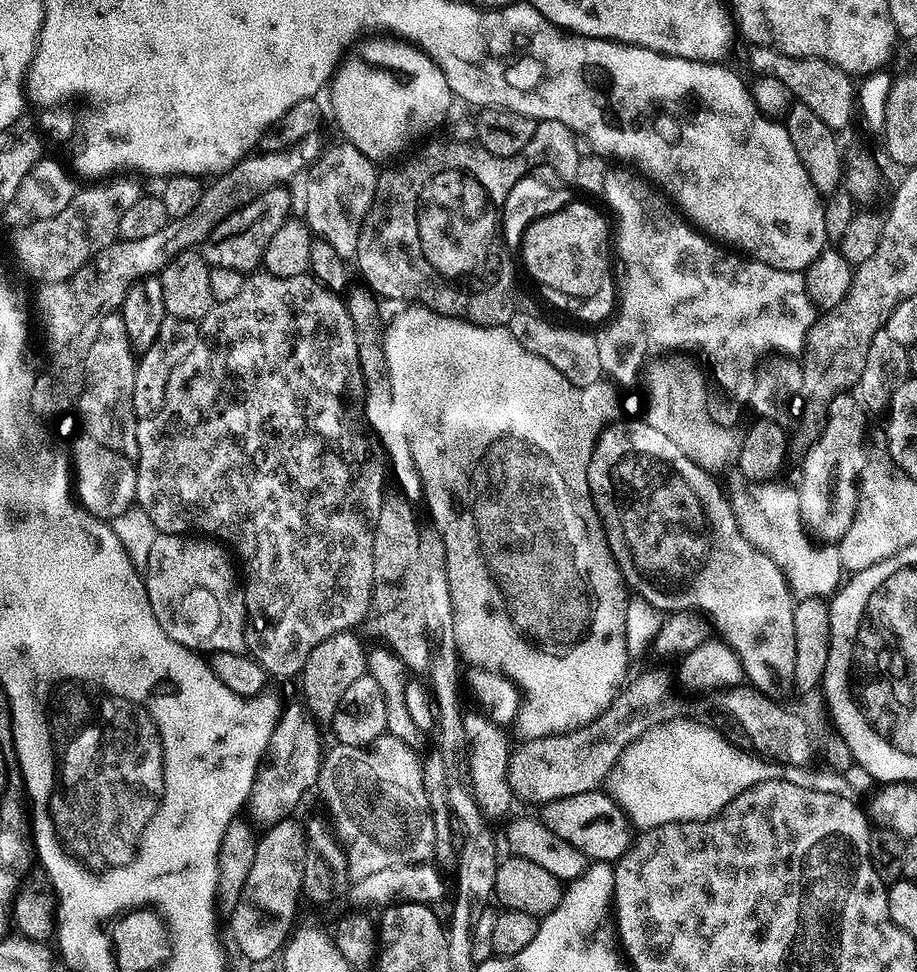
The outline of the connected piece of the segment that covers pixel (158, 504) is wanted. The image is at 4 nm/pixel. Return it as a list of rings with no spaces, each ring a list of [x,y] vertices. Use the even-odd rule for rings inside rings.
[[[260,270],[245,279],[242,294],[230,302],[213,303],[212,309],[198,323],[200,341],[194,350],[190,350],[190,354],[186,354],[186,358],[182,358],[182,362],[178,362],[178,366],[174,366],[170,382],[166,382],[166,398],[162,402],[162,410],[136,421],[138,454],[134,458],[135,503],[146,510],[146,514],[150,514],[150,522],[154,522],[157,533],[170,536],[203,534],[223,542],[237,557],[241,556],[238,568],[242,573],[246,613],[245,649],[269,677],[296,678],[303,670],[306,658],[310,658],[310,650],[314,650],[318,642],[326,642],[326,638],[339,632],[359,629],[371,610],[374,536],[378,514],[382,513],[386,495],[386,464],[374,444],[372,449],[372,444],[368,441],[370,432],[364,419],[364,379],[358,366],[358,338],[354,334],[354,322],[350,322],[347,303],[339,295],[323,288],[311,274],[277,278]]]

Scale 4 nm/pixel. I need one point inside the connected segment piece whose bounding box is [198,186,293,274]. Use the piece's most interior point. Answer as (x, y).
(239, 242)

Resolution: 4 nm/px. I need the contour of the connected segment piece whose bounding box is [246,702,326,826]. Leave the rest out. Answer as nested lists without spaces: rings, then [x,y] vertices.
[[[297,702],[289,708],[285,707],[281,711],[276,725],[274,734],[270,734],[268,749],[264,751],[264,758],[260,762],[260,769],[256,772],[256,777],[252,783],[252,793],[248,795],[247,811],[252,811],[251,819],[258,820],[262,826],[276,824],[280,820],[287,820],[293,815],[292,811],[299,806],[304,800],[304,795],[308,791],[316,788],[316,779],[320,773],[320,763],[324,760],[326,751],[325,745],[320,745],[320,728],[311,712],[303,703]]]

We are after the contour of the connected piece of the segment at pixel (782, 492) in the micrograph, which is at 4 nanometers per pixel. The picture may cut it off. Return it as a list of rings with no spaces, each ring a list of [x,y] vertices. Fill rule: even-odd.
[[[740,471],[732,472],[728,484],[726,480],[726,494],[743,536],[782,568],[797,599],[829,597],[834,590],[832,578],[840,565],[840,549],[832,544],[820,547],[810,540],[811,535],[800,516],[799,491],[781,482],[748,480]]]

